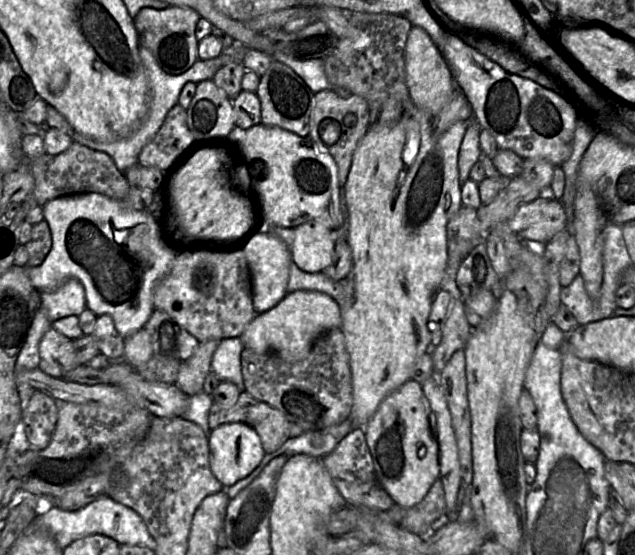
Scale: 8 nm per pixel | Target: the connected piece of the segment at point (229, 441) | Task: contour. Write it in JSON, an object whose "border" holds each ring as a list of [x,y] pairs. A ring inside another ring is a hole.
{"border":[[[242,422],[225,423],[209,434],[210,468],[224,487],[230,487],[249,476],[265,456],[258,433]]]}

